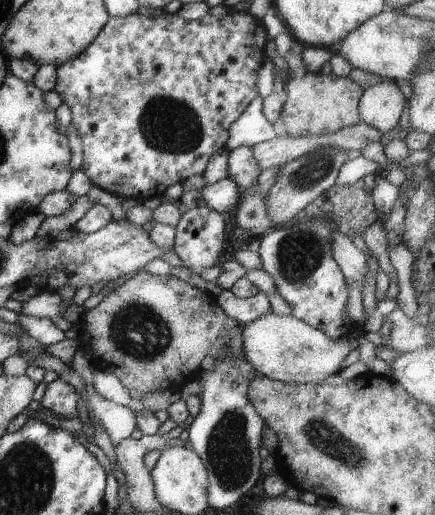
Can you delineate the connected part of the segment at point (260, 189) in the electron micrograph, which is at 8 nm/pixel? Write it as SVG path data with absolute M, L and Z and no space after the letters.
M279 165L278 167L273 167L264 171L260 171L258 174L258 177L256 178L255 184L248 188L246 191L243 191L239 194L239 200L237 201L236 207L234 209L234 224L236 224L236 228L240 230L250 231L252 233L252 236L262 236L268 231L270 231L272 228L278 228L280 226L285 226L285 224L278 225L277 223L270 223L268 221L268 218L265 216L265 205L263 202L265 193L270 189L270 186L274 183L274 180L276 179L277 172L279 171L279 168L282 165Z

